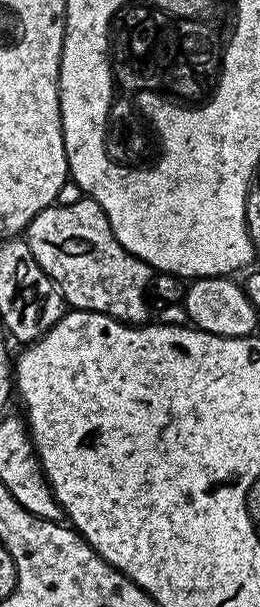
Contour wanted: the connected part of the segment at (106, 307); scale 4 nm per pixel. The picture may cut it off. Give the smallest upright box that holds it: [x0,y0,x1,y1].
[26,198,154,326]

